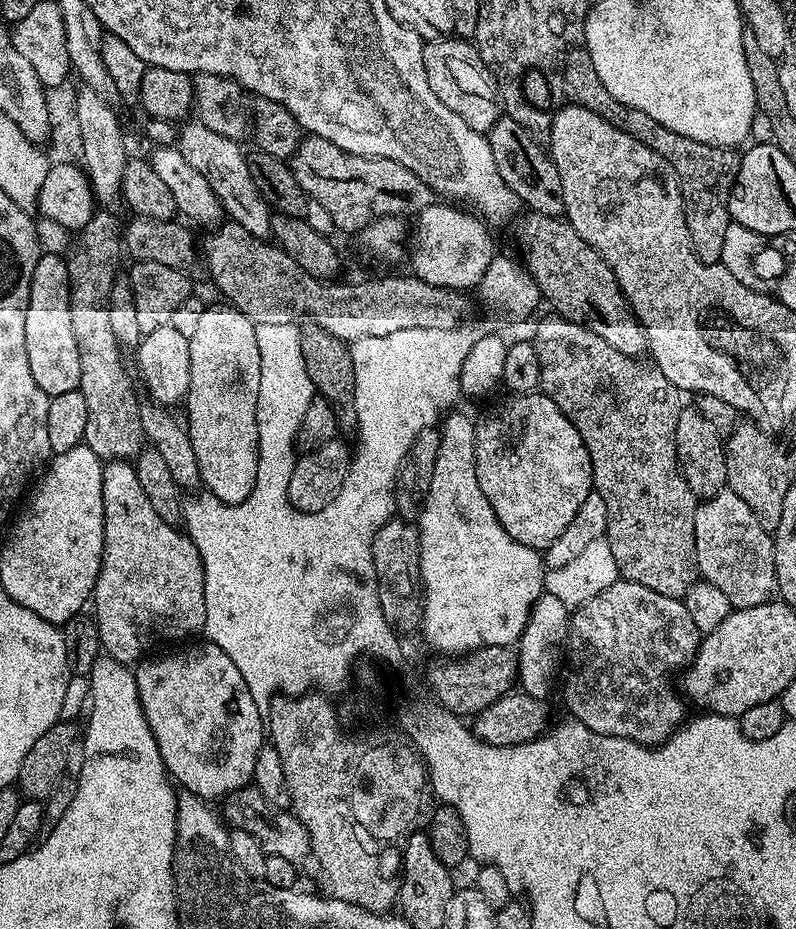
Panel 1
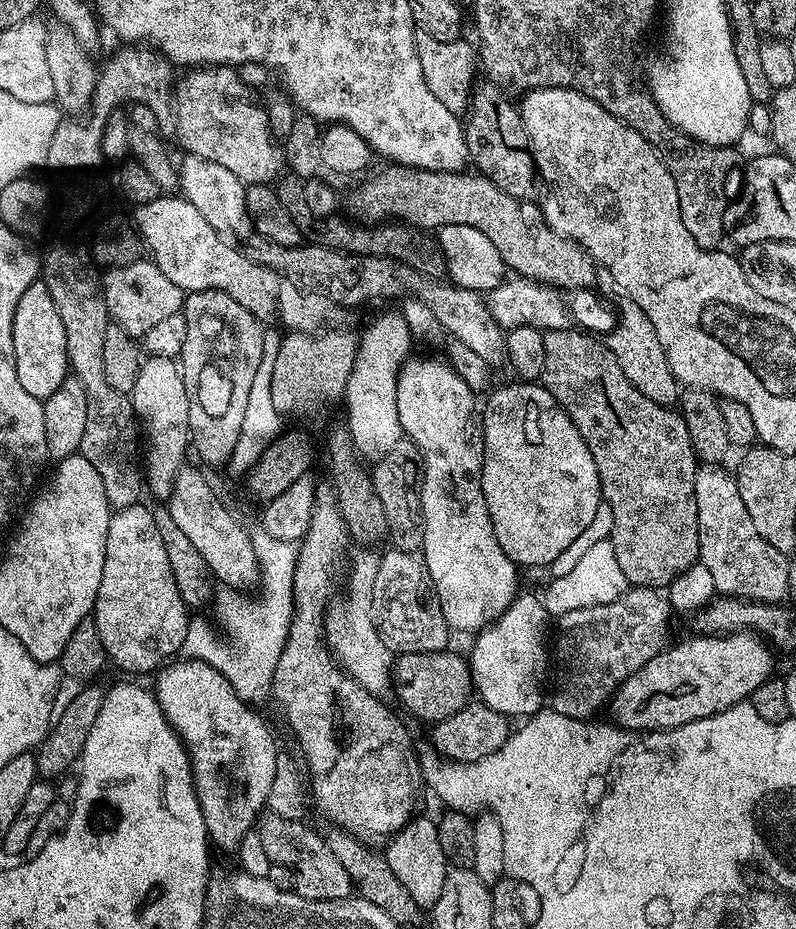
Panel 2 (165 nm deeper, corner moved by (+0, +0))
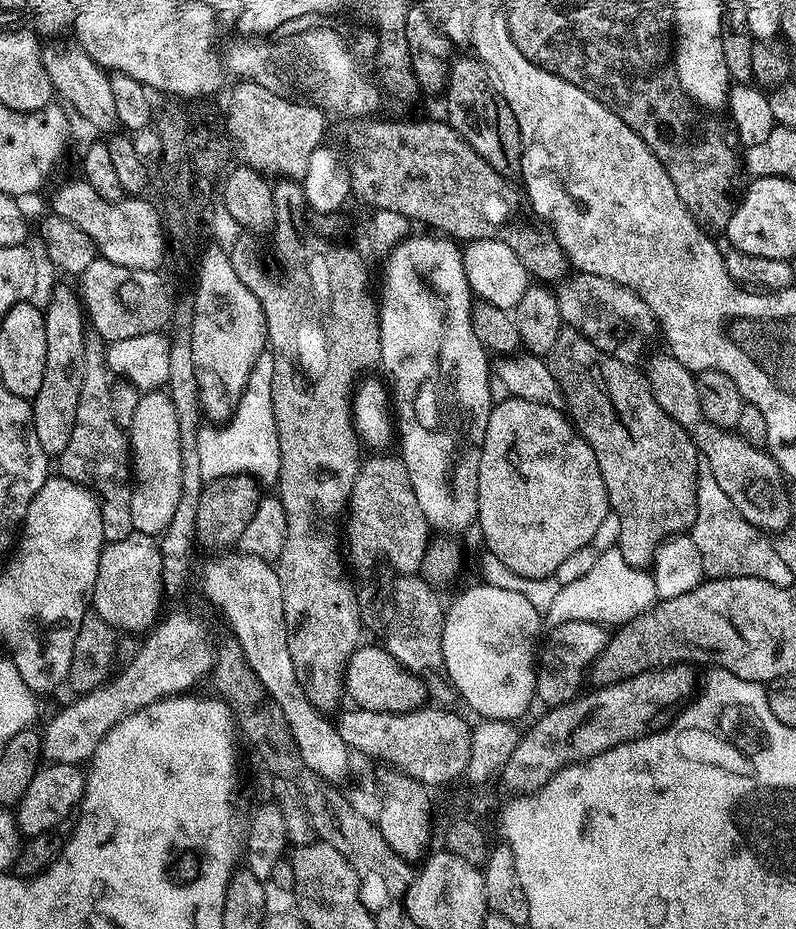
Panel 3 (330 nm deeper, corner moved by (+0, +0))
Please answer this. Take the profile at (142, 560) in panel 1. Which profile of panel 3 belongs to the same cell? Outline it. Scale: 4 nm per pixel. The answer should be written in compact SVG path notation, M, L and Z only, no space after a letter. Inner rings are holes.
M133 531L132 535L122 538L122 542L105 543L98 558L98 578L94 578L90 593L95 615L101 616L110 627L121 633L144 634L157 623L161 615L160 603L165 603L165 600L162 554L153 537Z

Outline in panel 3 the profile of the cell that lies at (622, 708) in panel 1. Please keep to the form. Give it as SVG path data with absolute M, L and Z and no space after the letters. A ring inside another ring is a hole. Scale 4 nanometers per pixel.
M562 622L543 637L536 662L536 700L548 708L557 708L581 695L580 683L585 683L586 673L594 658L603 650L609 633L603 632L599 623Z

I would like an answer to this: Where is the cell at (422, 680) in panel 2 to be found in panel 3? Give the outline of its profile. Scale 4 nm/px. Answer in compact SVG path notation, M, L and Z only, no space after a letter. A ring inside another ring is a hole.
M365 643L363 646L356 648L354 654L349 656L348 664L344 667L344 692L346 693L347 699L348 696L353 705L358 708L365 708L366 710L378 710L379 712L412 712L415 708L421 707L425 703L426 693L424 690L423 680L417 679L415 675L410 670L406 670L399 662L394 659L391 653L388 652L387 647L380 646L380 648L375 648L374 645Z

